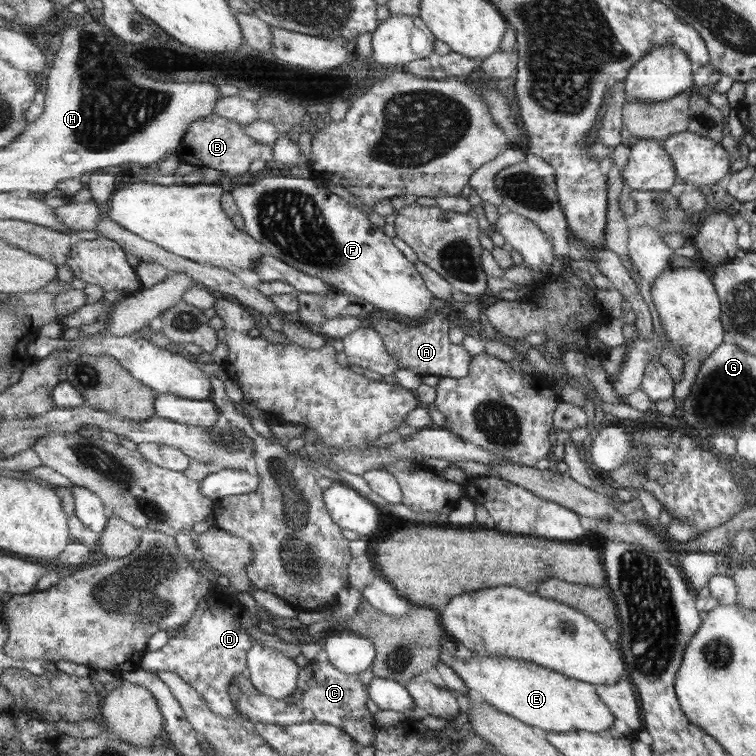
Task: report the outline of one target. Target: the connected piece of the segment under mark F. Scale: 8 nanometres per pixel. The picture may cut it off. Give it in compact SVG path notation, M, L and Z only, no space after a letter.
M275 172L253 184L240 184L231 192L244 220L245 230L265 245L265 254L275 255L305 274L321 278L337 291L348 292L375 305L377 310L393 312L404 320L419 323L427 318L433 308L433 296L426 280L418 272L415 263L393 244L393 240L374 225L366 213L333 194L328 186L322 186L311 176L295 178L285 172Z

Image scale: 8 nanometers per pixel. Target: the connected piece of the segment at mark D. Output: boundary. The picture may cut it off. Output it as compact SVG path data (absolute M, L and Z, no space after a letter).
M216 586L199 601L199 610L187 627L173 633L163 650L146 652L142 658L142 669L154 673L163 670L178 673L184 682L190 683L203 695L211 710L256 732L256 723L239 712L234 691L237 691L239 675L247 674L247 656L254 646L251 636L259 624L259 618L250 615L239 604L233 591Z

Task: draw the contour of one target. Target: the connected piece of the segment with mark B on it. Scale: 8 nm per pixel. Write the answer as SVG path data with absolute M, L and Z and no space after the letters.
M215 115L194 122L194 125L187 130L187 135L182 147L177 151L177 156L189 165L215 169L226 178L243 177L243 174L251 172L251 166L256 161L275 160L273 145L256 142L247 135L247 128L242 123Z

